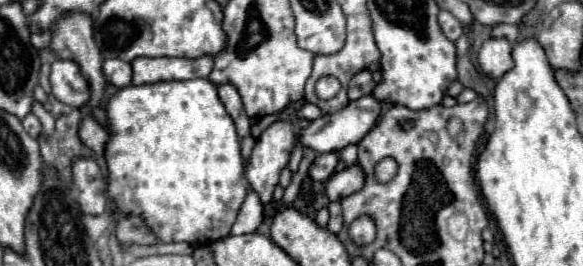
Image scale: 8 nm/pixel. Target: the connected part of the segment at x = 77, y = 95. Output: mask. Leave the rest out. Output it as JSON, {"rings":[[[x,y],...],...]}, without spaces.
{"rings":[[[55,60],[51,66],[51,90],[53,96],[73,108],[81,108],[89,100],[89,84],[81,76],[79,66],[73,60]]]}

